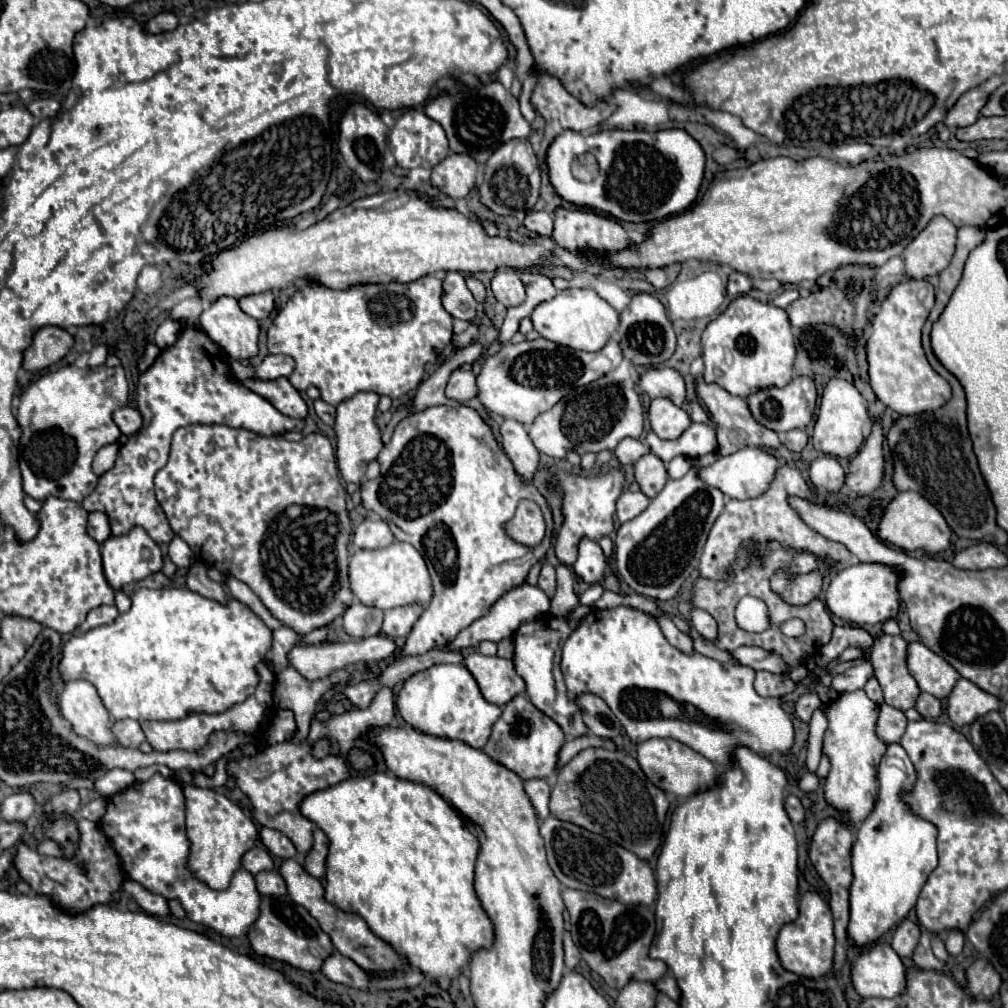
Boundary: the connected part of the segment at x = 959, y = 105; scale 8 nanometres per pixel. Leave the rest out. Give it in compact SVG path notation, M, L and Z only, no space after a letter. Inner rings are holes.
M972 88L956 102L956 108L952 108L952 112L948 112L946 124L950 128L974 124L980 118L980 110L984 108L986 102L988 102L988 92L984 92L980 88Z

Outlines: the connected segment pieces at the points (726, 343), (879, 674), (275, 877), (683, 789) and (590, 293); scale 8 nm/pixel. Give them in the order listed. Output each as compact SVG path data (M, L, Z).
M752 296L734 298L728 308L712 320L702 334L704 380L720 384L734 396L748 398L752 392L786 386L792 380L796 342L790 332L786 310L764 304Z
M880 636L872 646L872 666L876 668L876 680L884 692L884 700L906 712L914 708L920 688L906 666L908 642L902 636Z
M268 870L268 872L258 872L254 876L256 888L264 896L282 896L286 894L286 884L284 878L280 876L278 870Z
M652 738L636 746L636 760L646 774L646 778L666 794L674 794L678 798L688 798L696 788L704 788L704 784L712 784L712 776L716 776L716 768L702 754L694 752L682 742L670 738Z
M568 288L558 292L552 300L538 304L532 312L532 324L534 330L540 332L540 336L560 346L584 352L598 352L618 330L618 312L590 288Z

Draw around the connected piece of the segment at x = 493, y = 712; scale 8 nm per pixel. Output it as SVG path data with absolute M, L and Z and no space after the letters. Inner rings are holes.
M436 664L428 670L410 676L396 698L396 706L412 728L430 736L448 736L454 740L464 740L472 748L484 748L492 724L500 716L500 706L490 704L480 694L474 676L462 664Z

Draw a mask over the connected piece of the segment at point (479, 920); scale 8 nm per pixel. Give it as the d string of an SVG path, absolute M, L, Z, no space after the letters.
M376 770L308 794L300 802L300 812L330 840L324 898L344 912L360 914L376 936L408 956L414 968L420 968L442 988L450 986L450 980L460 974L476 948L492 944L492 922L474 892L478 838L468 832L460 812L428 784L400 780Z

